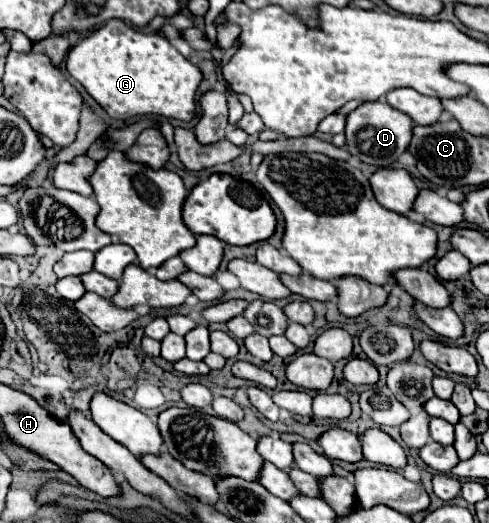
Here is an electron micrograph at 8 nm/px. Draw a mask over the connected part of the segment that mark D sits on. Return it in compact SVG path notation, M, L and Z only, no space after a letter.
M364 101L346 115L346 149L368 165L390 167L406 151L412 137L412 119L402 111L392 109L386 101Z

